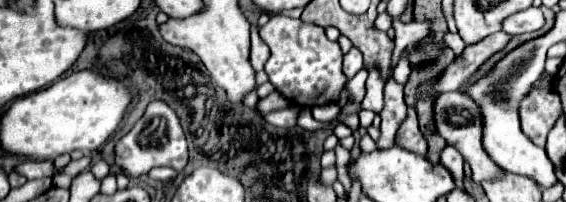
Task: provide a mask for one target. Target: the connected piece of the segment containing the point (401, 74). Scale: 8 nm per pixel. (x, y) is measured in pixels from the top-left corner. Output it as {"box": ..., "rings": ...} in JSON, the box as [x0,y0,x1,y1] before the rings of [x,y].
{"box":[394,56,410,86],"rings":[[[402,56],[400,62],[398,62],[398,66],[396,66],[396,70],[394,70],[394,80],[398,80],[404,86],[406,80],[408,80],[408,76],[410,76],[410,66],[406,62],[406,56]]]}

